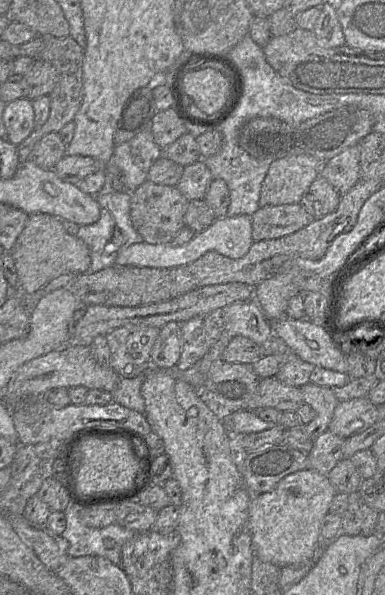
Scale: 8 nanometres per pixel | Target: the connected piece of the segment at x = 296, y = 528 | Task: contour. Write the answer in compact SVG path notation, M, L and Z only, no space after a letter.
M306 468L284 477L271 491L252 497L247 512L247 530L251 536L255 558L280 568L312 559L315 548L322 542L320 538L321 521L329 512L336 493L327 475Z

